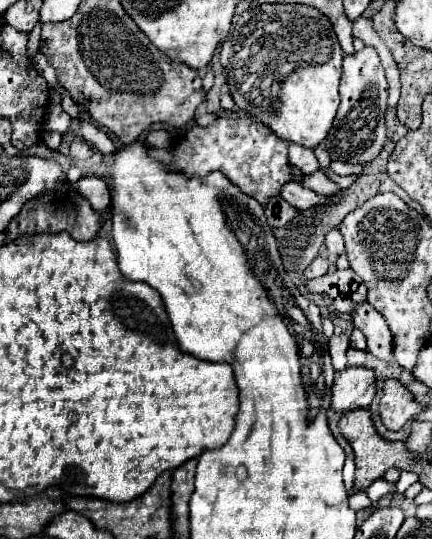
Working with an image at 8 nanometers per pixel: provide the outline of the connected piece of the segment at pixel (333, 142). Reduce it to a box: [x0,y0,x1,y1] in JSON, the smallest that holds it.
[325,47,387,165]

